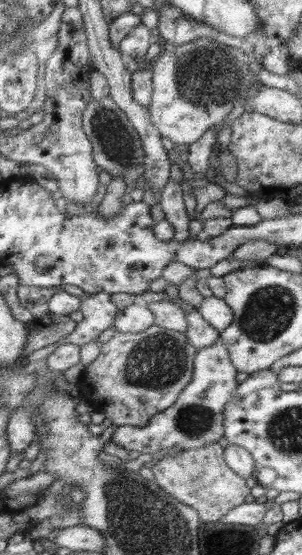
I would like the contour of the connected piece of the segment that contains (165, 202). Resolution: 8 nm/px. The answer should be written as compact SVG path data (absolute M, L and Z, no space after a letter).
M168 179L159 193L159 202L157 203L160 205L166 221L169 221L169 224L174 227L173 239L177 242L190 238L187 232L189 218L184 210L184 204L182 204L180 185L180 182L176 183L176 181Z

